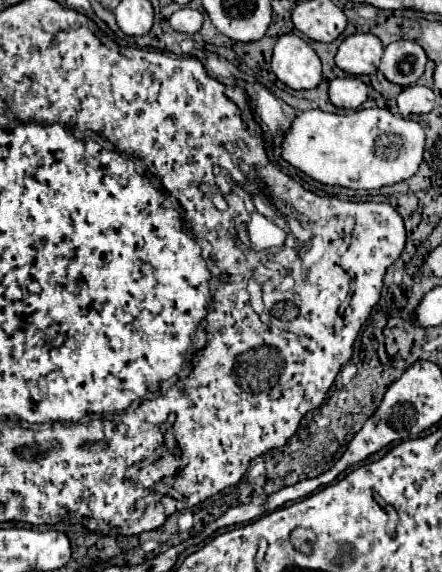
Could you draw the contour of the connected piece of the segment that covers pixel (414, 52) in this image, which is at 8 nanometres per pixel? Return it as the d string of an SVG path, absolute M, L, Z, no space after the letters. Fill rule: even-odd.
M394 41L384 49L380 71L392 83L402 87L414 85L426 67L426 53L414 41Z

